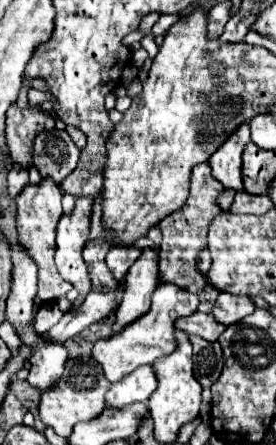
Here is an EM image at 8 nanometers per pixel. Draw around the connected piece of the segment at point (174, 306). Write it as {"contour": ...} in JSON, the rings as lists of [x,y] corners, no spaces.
{"contour":[[[161,283],[155,293],[151,295],[151,309],[145,317],[137,319],[135,323],[131,323],[129,327],[125,327],[121,333],[109,337],[109,339],[101,339],[95,343],[93,347],[93,359],[101,363],[105,377],[115,383],[121,381],[127,373],[135,371],[139,365],[147,365],[153,363],[159,357],[165,357],[167,353],[175,351],[175,319],[181,315],[191,315],[193,311],[197,311],[199,305],[199,297],[193,293],[187,293],[185,289],[179,289],[171,283]]]}

